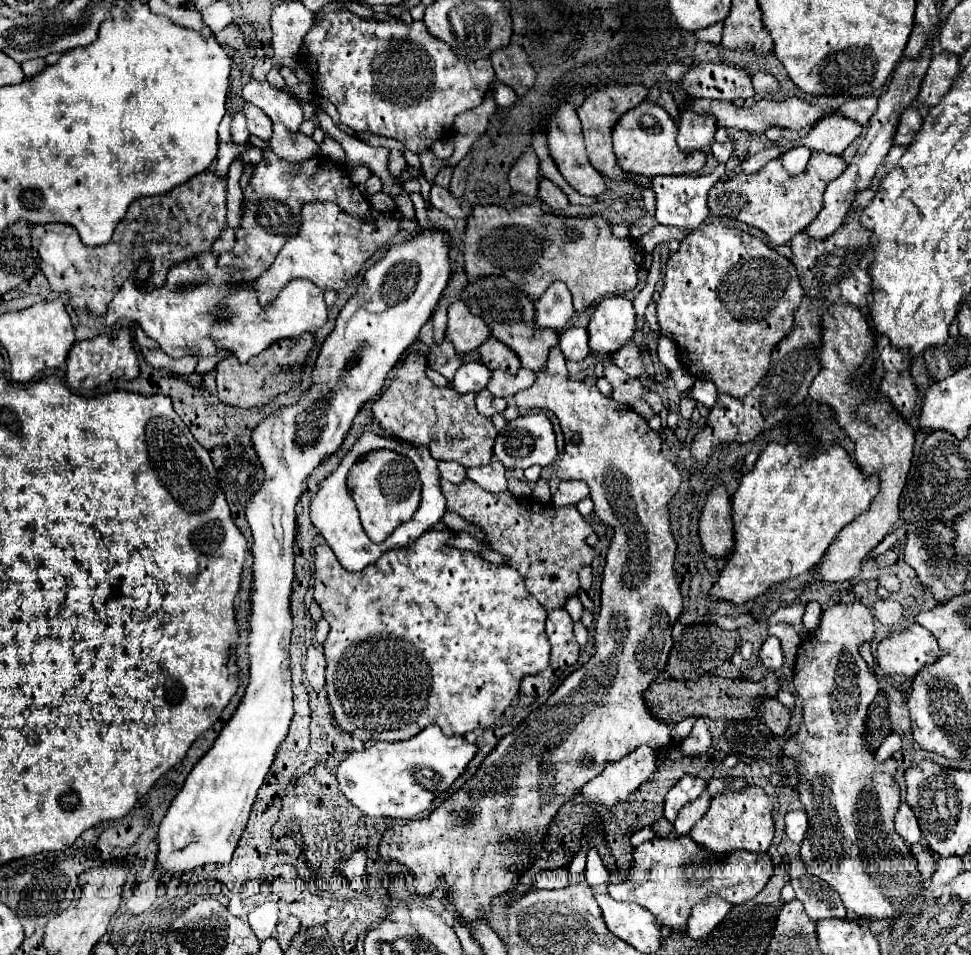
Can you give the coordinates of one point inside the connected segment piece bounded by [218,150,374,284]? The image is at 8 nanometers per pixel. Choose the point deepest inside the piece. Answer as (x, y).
(273, 201)

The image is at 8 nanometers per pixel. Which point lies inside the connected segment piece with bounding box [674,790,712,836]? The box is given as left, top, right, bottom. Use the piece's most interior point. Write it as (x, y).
(691, 813)

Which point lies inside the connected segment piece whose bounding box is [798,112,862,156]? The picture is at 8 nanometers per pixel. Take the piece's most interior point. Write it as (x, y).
(834, 134)

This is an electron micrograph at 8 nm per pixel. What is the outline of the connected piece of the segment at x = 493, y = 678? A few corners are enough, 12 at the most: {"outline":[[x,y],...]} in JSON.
{"outline":[[430,530],[316,546],[326,690],[360,740],[492,726],[550,660],[512,566]]}

